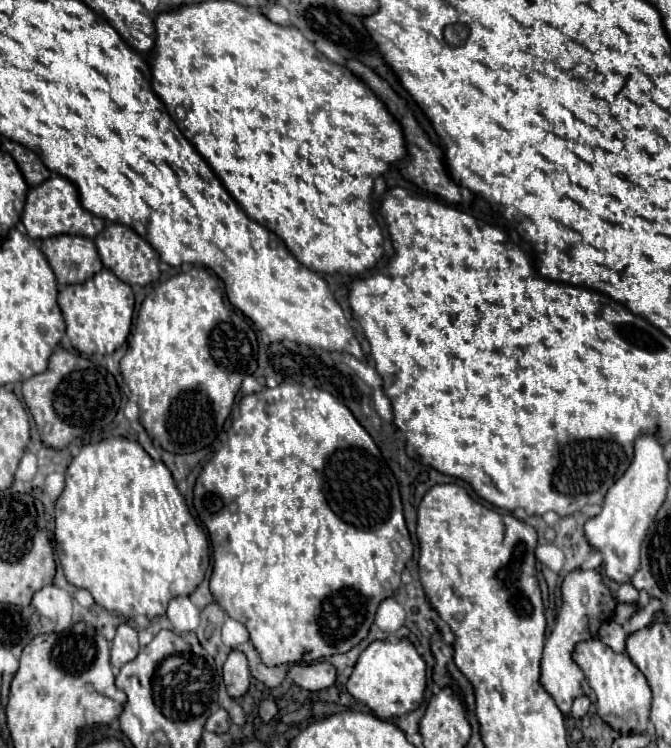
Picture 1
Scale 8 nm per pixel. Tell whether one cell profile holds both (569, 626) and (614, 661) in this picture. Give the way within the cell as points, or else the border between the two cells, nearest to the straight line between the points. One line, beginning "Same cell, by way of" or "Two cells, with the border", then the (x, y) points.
Two cells, with the border (592, 694), (582, 669), (574, 660), (573, 653), (574, 648), (580, 642), (598, 638)

